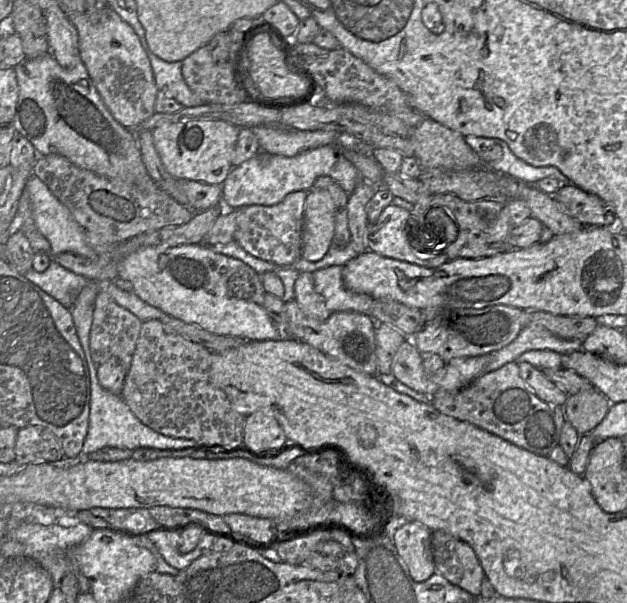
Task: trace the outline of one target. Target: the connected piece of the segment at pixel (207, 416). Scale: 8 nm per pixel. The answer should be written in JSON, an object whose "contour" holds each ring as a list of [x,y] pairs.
{"contour":[[[151,319],[145,321],[142,323],[139,338],[137,340],[135,351],[133,354],[132,362],[126,374],[123,390],[120,396],[123,399],[123,401],[128,405],[133,414],[144,425],[165,436],[194,440],[195,442],[198,443],[198,446],[214,445],[219,447],[220,446],[243,447],[242,444],[245,416],[238,413],[231,405],[225,392],[212,383],[209,375],[211,360],[212,354],[206,348],[203,348],[199,344],[193,343],[182,336],[167,331],[165,326],[160,320]]]}

